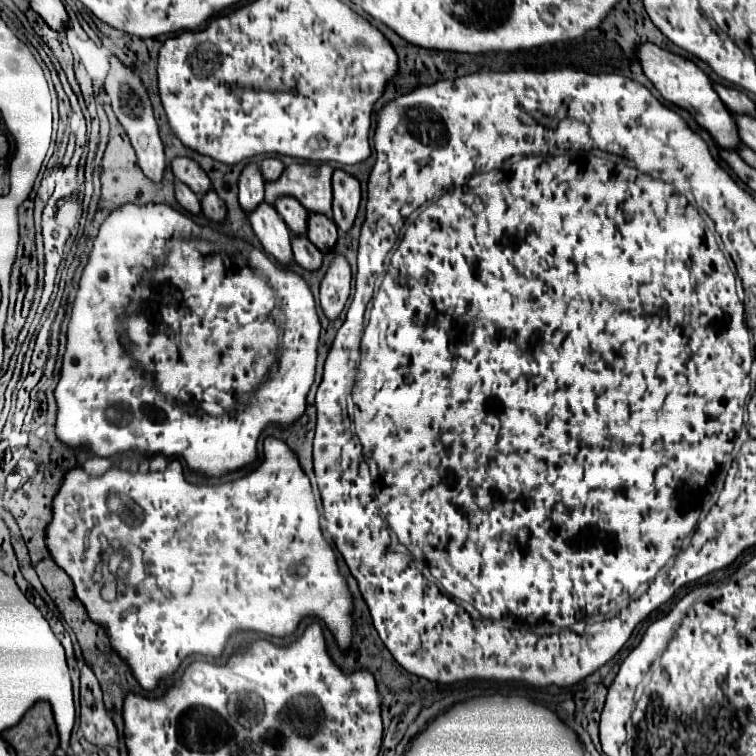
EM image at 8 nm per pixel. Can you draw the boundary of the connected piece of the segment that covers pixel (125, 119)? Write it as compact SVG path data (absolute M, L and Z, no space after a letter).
M111 56L111 72L105 78L103 88L111 100L111 108L117 116L119 124L127 132L127 136L129 136L135 152L137 152L137 162L139 162L141 170L145 172L147 178L151 178L155 182L161 180L163 170L165 170L165 154L163 154L163 144L159 138L159 126L157 126L155 114L153 114L153 106L151 106L145 84L137 76L137 72L133 72L129 66L125 66L117 56Z

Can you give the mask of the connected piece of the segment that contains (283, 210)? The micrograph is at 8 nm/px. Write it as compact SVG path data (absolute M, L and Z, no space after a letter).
M279 196L275 200L275 210L281 214L281 218L293 230L293 234L305 234L305 230L307 230L307 210L301 206L301 202L297 198Z

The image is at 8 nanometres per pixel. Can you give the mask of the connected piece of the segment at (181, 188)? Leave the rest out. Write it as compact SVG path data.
M175 182L175 198L177 198L177 202L187 210L187 212L191 212L191 214L199 214L201 212L201 202L199 202L199 198L195 196L195 192L187 186L187 184L183 184L183 182Z

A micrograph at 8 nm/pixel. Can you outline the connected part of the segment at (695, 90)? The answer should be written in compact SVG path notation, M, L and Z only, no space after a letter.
M651 42L639 46L639 64L643 66L643 74L653 82L657 92L671 104L687 110L699 126L703 126L721 148L727 146L727 150L735 150L741 142L737 136L737 126L731 114L727 112L727 106L721 102L721 98L711 88L711 82L703 70L699 70L689 58L683 58L679 54L671 54Z

